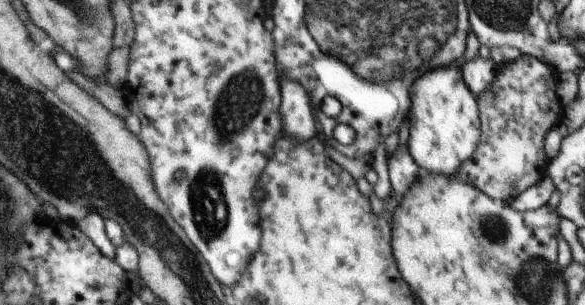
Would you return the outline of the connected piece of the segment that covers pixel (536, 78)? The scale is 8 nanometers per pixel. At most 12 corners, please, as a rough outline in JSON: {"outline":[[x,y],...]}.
{"outline":[[537,58],[495,67],[478,95],[481,143],[458,169],[511,202],[545,176],[561,116]]}

